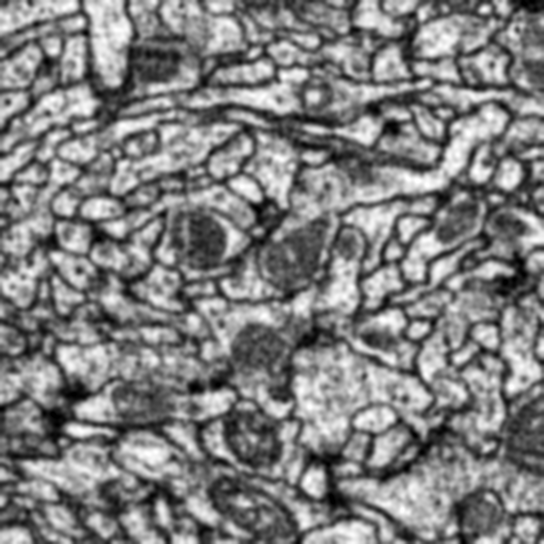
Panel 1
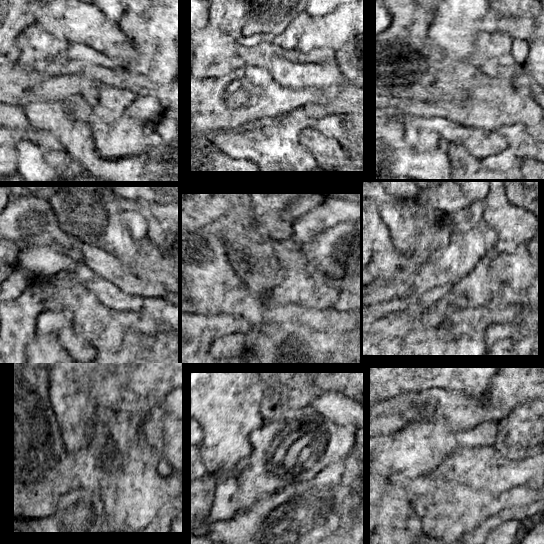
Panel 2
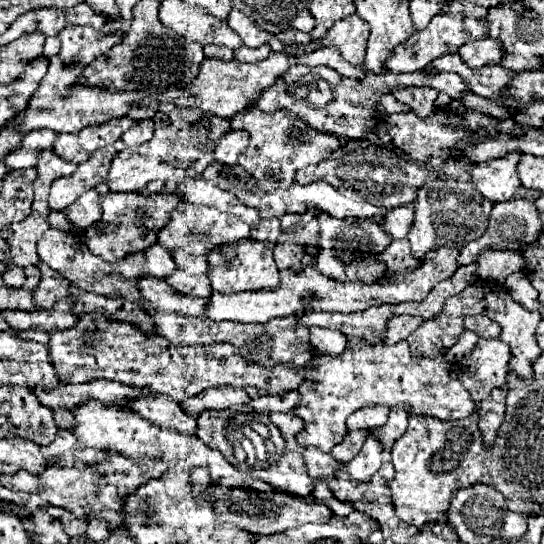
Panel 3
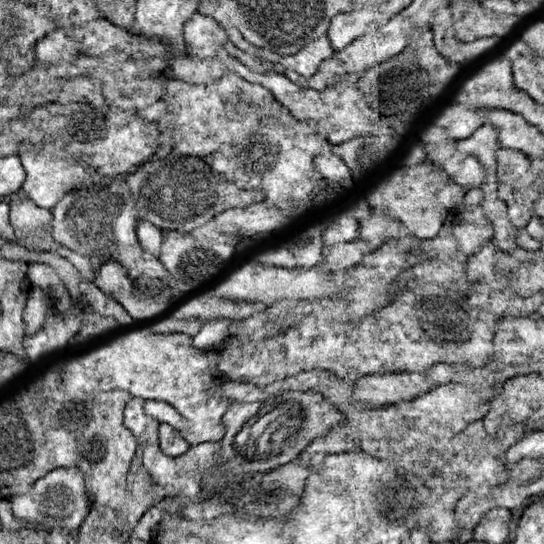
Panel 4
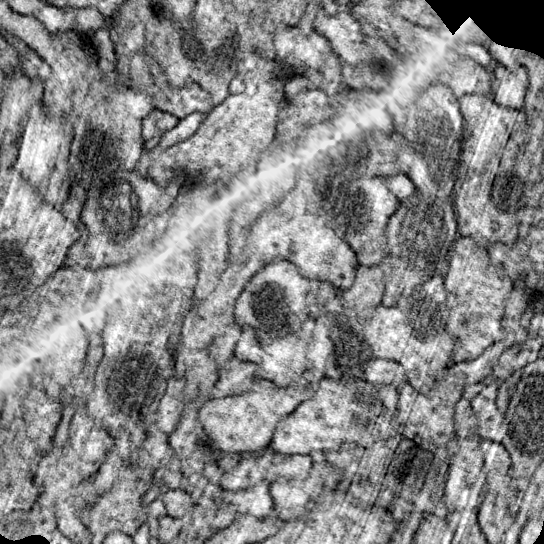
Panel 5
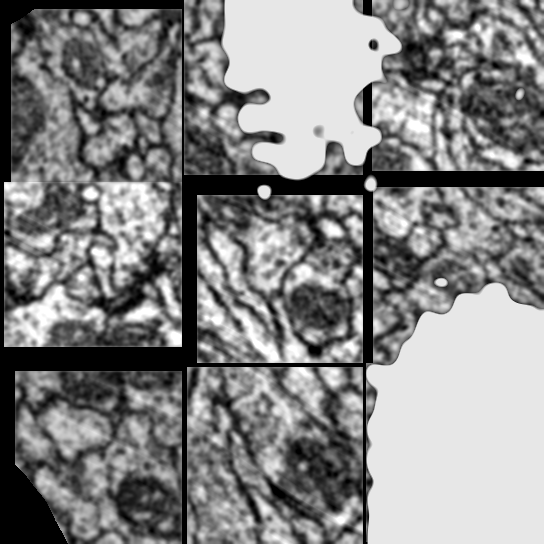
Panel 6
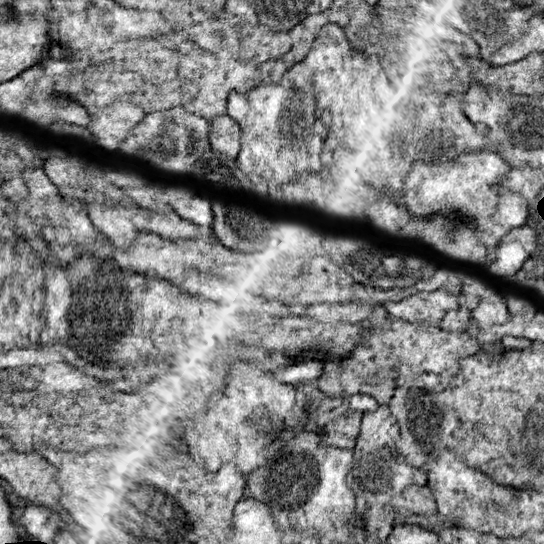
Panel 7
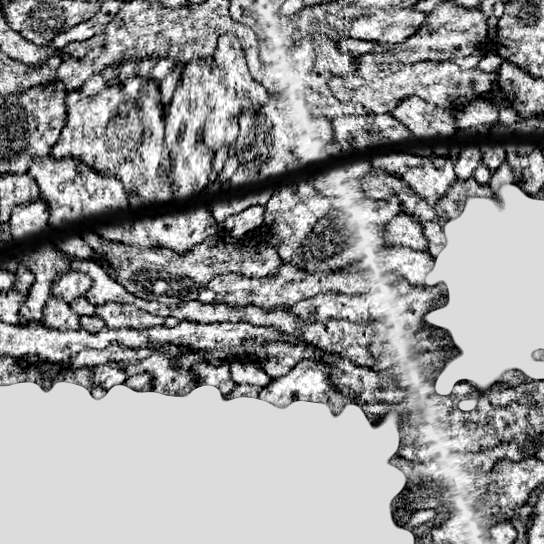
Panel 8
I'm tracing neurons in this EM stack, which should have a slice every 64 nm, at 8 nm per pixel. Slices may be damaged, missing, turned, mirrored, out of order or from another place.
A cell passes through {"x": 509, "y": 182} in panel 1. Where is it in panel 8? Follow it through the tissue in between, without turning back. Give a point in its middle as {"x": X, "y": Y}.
{"x": 79, "y": 204}

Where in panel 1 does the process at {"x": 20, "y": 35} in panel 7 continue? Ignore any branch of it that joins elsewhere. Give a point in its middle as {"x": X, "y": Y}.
{"x": 17, "y": 73}

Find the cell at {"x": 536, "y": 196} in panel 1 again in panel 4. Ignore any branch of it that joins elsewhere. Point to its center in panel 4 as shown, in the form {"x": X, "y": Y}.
{"x": 2, "y": 220}

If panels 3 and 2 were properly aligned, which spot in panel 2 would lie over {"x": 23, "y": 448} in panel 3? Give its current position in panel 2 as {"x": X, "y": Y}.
{"x": 527, "y": 457}

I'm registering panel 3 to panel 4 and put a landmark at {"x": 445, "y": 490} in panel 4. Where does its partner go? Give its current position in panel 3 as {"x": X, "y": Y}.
{"x": 95, "y": 497}

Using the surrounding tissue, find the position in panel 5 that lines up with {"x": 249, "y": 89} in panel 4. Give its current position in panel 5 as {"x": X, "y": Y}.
{"x": 481, "y": 342}

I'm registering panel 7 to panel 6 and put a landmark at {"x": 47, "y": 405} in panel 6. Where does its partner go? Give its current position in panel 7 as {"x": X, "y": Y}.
{"x": 289, "y": 536}

